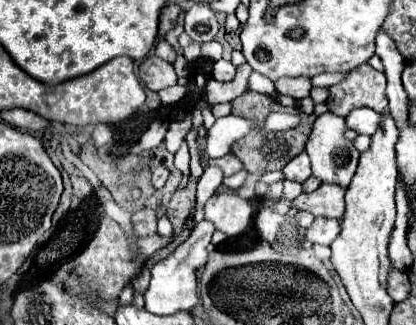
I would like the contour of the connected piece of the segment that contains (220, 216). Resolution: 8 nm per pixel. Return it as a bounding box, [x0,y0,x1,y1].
[204,192,252,236]

